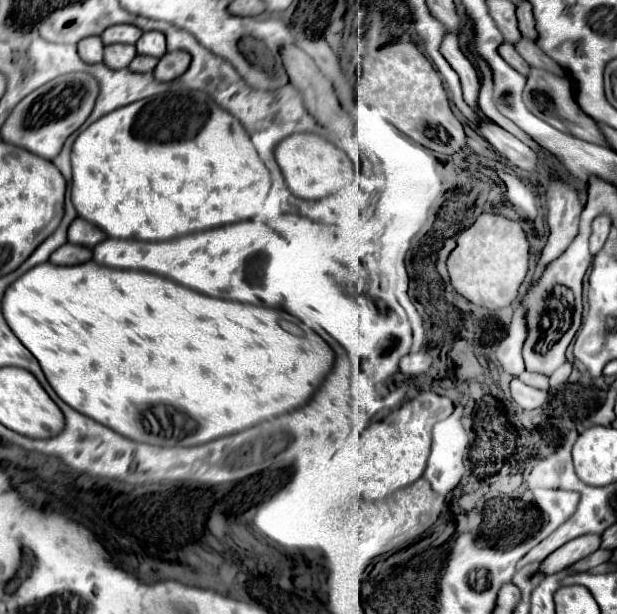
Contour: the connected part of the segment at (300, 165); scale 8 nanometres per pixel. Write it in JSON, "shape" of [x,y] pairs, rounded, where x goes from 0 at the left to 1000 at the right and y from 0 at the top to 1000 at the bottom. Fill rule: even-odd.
{"shape":[[[480,217],[480,220],[464,223],[460,230],[451,233],[444,252],[470,314],[496,327],[525,324],[545,314],[561,298],[567,279],[577,282],[574,265],[564,259],[558,246],[551,246],[538,233],[532,233],[525,223],[509,220],[509,217]]]}

